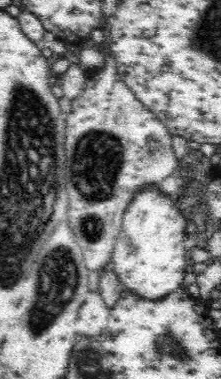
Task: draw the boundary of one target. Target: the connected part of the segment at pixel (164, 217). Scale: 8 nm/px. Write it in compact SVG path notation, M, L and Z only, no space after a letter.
M148 184L134 196L129 206L123 212L121 237L114 243L111 264L119 281L124 284L130 294L136 298L146 300L158 300L171 292L184 288L184 276L186 266L191 260L185 249L186 218L176 206L176 199L168 197L164 188L166 184Z

